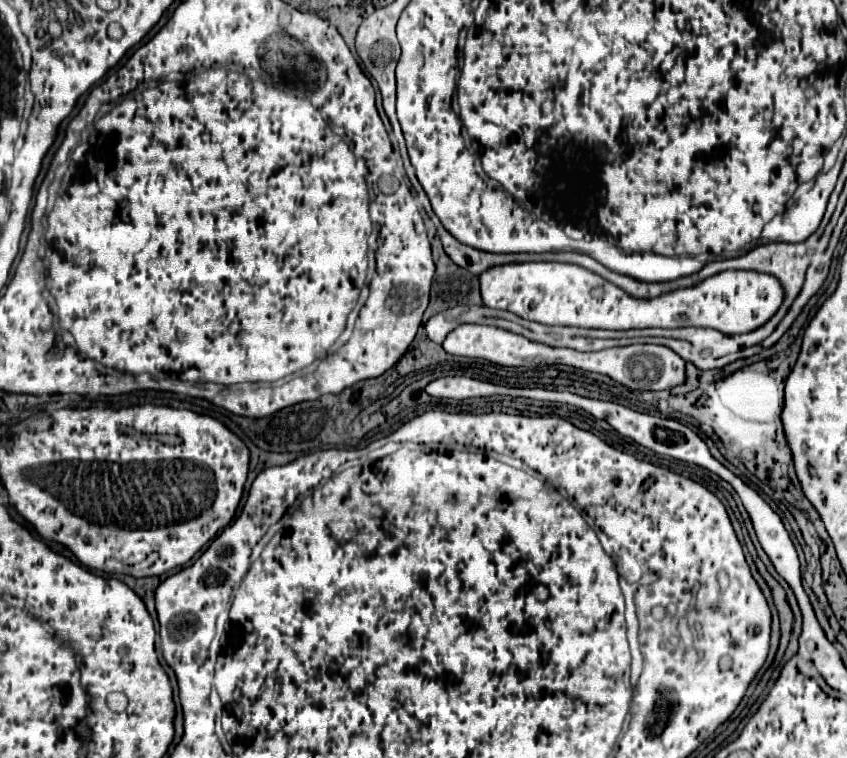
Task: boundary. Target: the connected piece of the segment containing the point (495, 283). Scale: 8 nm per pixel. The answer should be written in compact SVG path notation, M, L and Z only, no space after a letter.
M523 262L491 266L479 274L481 298L489 308L509 310L525 320L547 326L581 328L681 328L701 326L725 334L745 334L763 326L781 306L783 288L773 276L743 270L725 270L701 280L695 286L665 292L655 298L633 298L599 274L563 262Z

